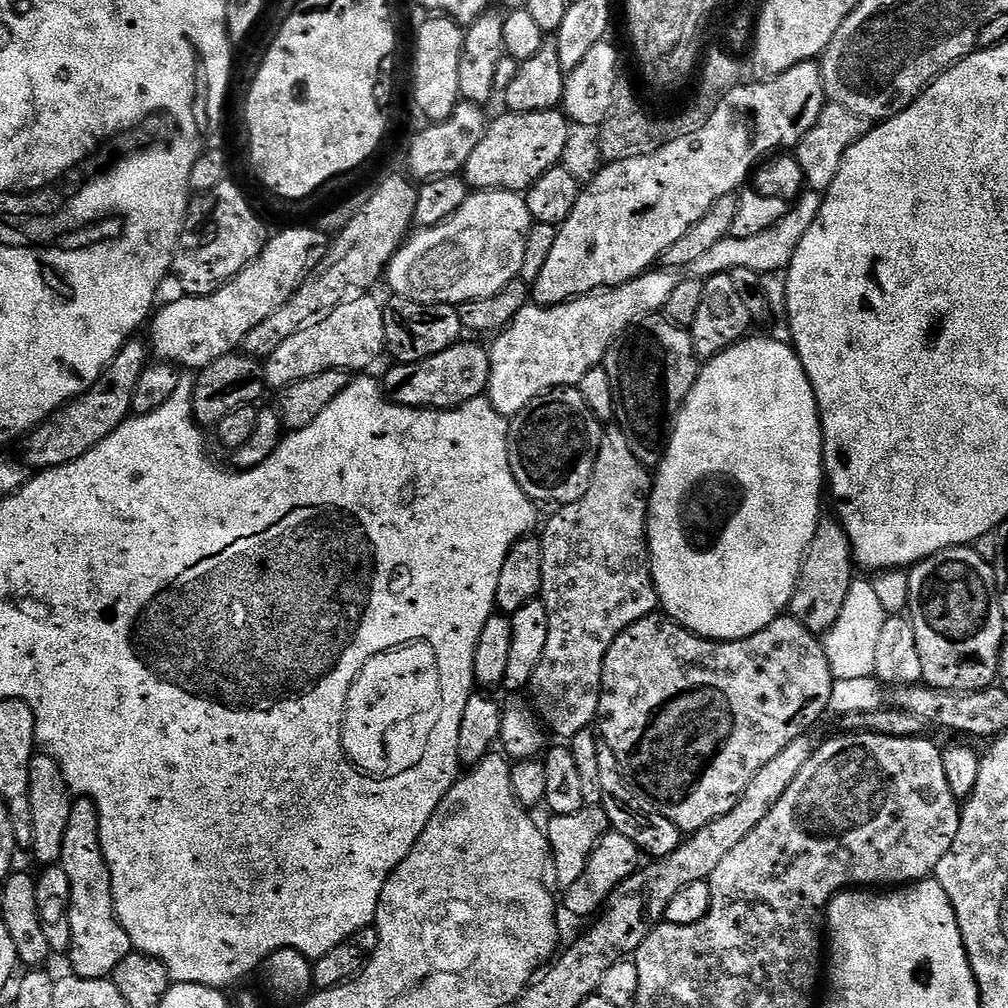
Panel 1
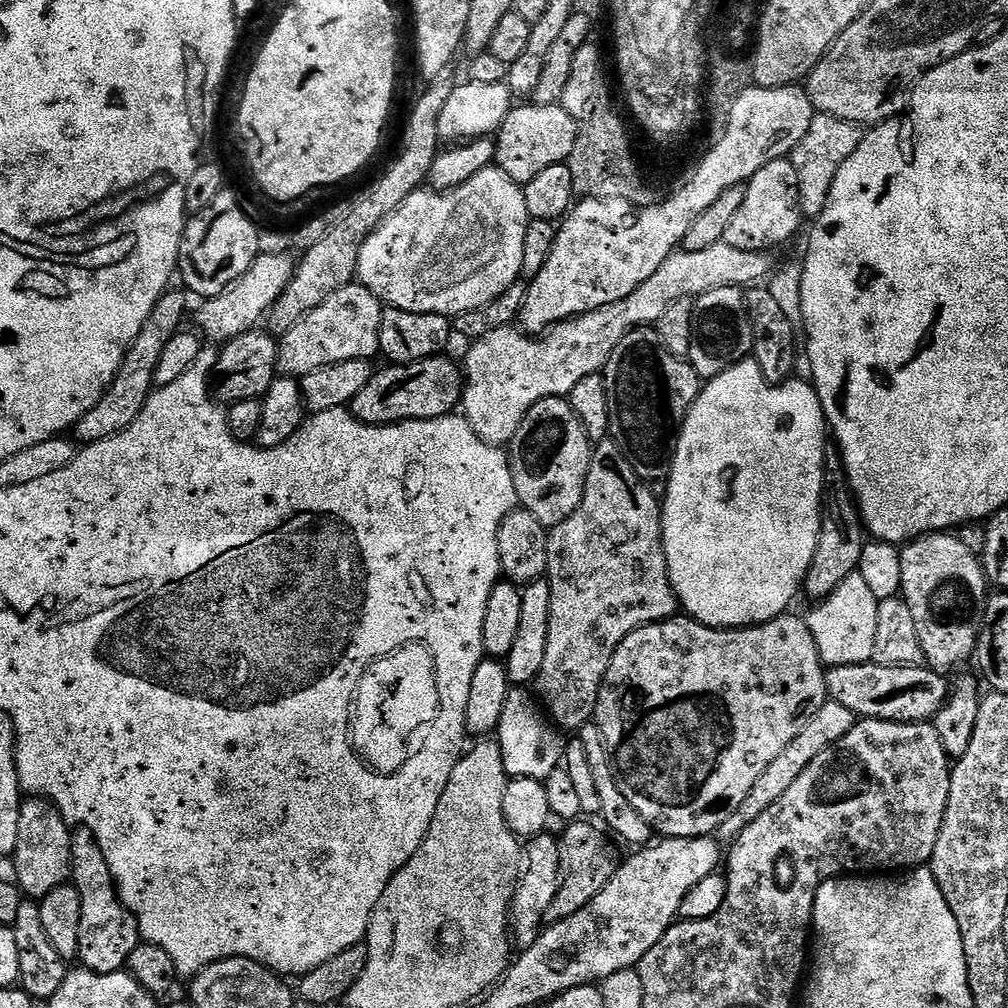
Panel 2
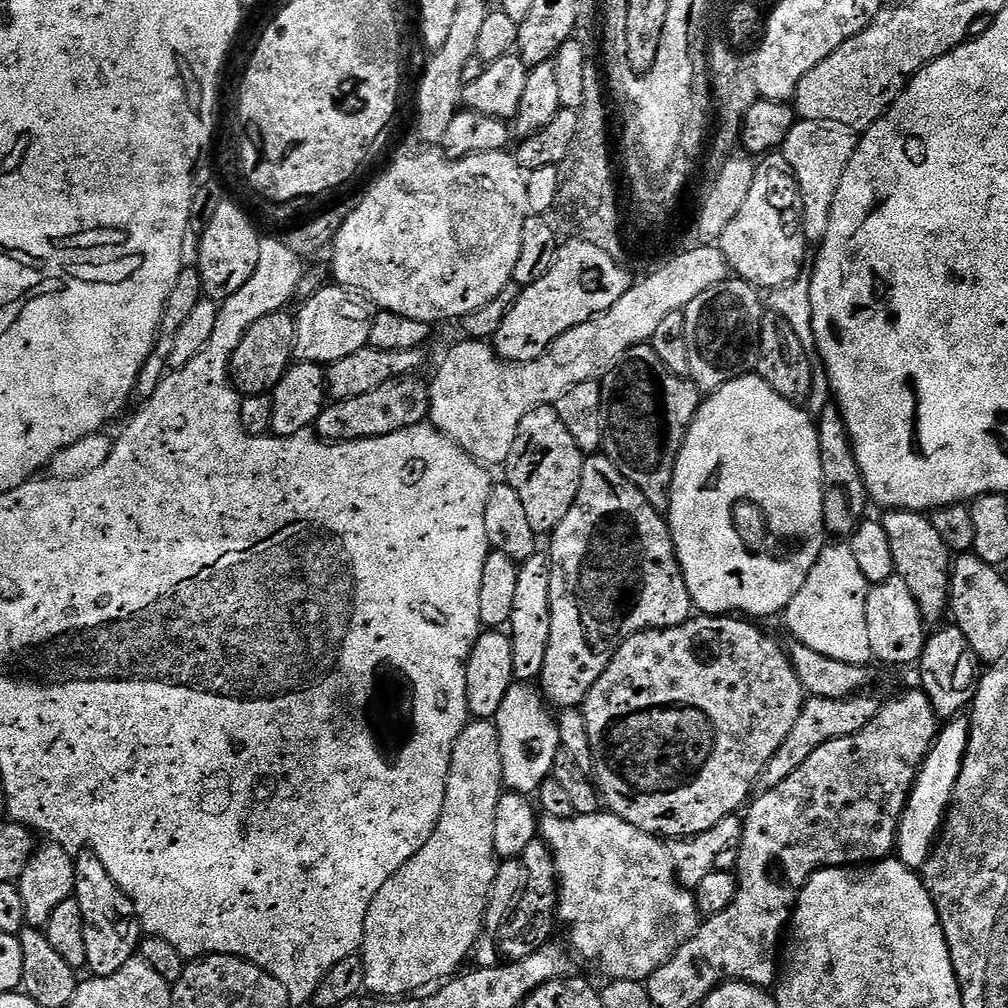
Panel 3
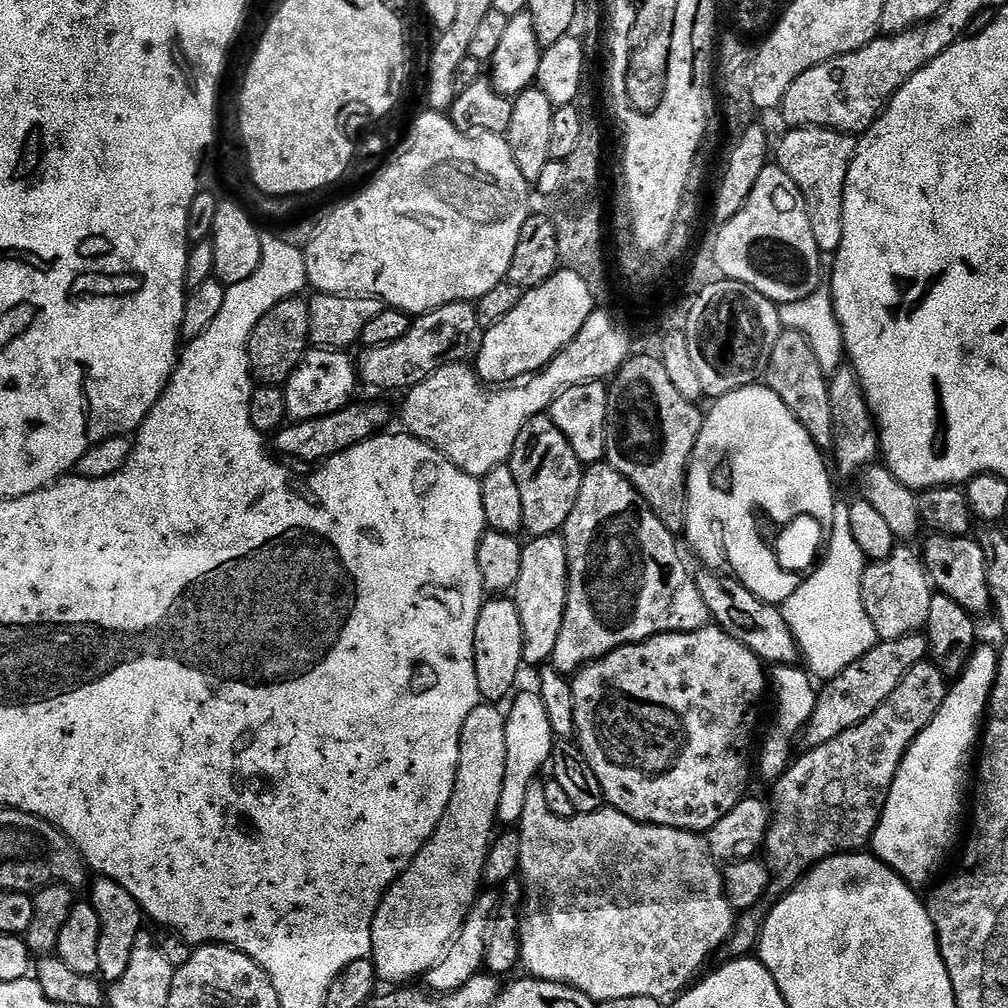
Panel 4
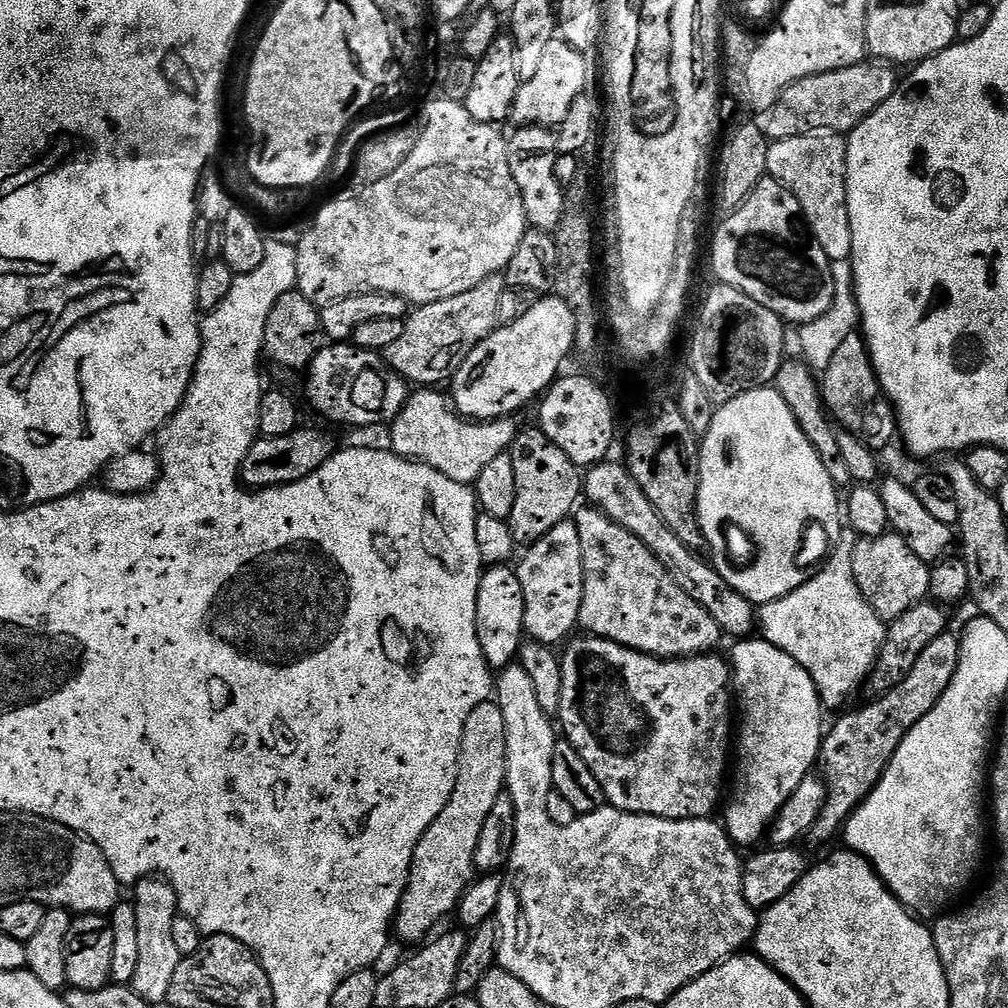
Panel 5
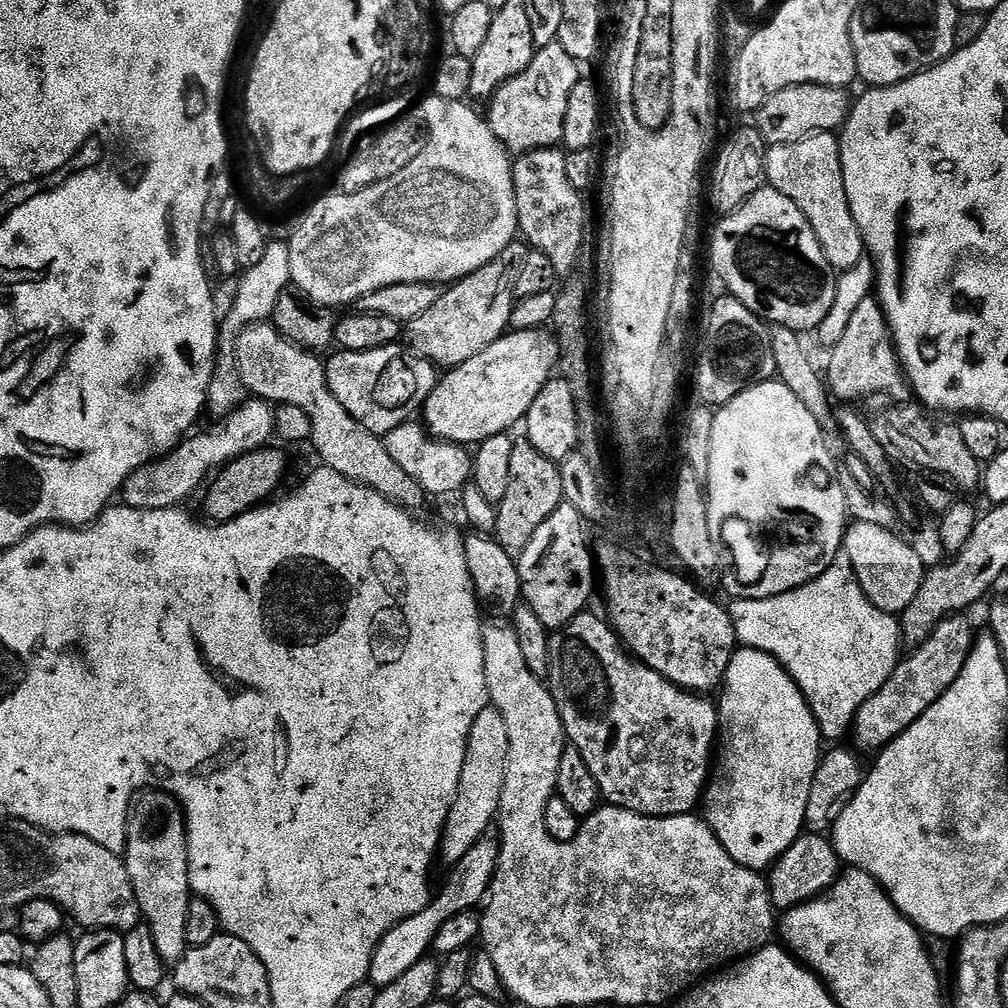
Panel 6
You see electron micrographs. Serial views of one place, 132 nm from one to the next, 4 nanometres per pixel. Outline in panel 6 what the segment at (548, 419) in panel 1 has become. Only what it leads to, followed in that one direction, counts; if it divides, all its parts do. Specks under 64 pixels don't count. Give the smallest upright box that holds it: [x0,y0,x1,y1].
[494,438,564,558]

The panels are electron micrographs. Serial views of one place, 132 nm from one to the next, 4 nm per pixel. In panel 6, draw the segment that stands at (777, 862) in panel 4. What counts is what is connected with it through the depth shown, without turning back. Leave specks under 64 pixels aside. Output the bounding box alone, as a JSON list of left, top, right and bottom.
[850,614,974,753]

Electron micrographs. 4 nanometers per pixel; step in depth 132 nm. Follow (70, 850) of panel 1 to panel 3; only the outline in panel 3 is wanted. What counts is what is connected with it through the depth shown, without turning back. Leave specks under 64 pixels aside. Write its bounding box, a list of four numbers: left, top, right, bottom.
[74,850,142,976]

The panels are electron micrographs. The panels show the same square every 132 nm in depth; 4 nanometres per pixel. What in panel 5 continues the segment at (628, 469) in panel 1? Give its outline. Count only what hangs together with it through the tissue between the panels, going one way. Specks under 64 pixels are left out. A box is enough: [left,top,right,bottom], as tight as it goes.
[574,506,722,658]

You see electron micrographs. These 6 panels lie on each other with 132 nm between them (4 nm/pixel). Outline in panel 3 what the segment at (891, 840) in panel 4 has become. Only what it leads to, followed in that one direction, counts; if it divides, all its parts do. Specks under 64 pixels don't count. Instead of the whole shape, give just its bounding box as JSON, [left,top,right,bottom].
[895,719,970,869]

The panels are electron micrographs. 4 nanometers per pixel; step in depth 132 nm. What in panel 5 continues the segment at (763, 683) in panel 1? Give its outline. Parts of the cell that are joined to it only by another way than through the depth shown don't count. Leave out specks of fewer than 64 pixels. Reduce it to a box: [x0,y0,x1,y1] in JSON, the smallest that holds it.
[558,635,734,820]

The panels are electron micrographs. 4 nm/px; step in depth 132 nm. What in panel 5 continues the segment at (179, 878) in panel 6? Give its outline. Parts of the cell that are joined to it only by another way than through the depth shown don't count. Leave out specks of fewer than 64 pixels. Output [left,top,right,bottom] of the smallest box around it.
[130,878,182,1006]

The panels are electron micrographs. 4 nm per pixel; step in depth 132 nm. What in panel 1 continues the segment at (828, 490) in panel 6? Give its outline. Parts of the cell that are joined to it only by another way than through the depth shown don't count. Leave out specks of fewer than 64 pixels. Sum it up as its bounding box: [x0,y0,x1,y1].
[648,335,826,640]

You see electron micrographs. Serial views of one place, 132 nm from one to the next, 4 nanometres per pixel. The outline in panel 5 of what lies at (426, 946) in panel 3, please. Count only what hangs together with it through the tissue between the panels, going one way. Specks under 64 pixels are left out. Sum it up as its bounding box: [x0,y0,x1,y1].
[395,702,506,946]

